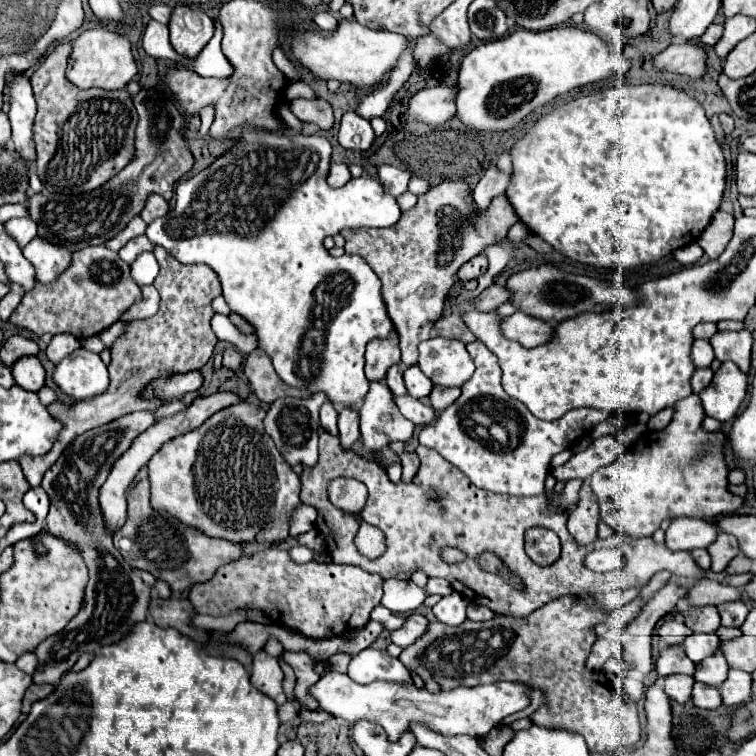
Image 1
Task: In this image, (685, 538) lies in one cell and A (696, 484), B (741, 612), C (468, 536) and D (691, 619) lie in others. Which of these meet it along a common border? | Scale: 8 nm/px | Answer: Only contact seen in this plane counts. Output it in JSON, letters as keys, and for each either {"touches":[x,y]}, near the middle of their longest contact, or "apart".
{"A":{"touches":[693,516]},"B":"apart","C":{"touches":[674,550]},"D":"apart"}

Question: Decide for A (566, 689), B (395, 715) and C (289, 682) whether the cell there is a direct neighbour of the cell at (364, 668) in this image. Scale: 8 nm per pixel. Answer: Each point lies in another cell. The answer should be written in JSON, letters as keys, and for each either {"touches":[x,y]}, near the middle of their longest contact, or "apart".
{"A":{"touches":[403,665]},"B":{"touches":[376,680]},"C":"apart"}

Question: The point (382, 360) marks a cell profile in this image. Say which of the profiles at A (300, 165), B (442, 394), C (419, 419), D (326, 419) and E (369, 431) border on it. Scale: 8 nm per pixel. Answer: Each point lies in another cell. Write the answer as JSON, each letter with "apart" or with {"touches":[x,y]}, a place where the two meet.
{"A":{"touches":[365,350]},"B":"apart","C":"apart","D":"apart","E":{"touches":[376,382]}}

